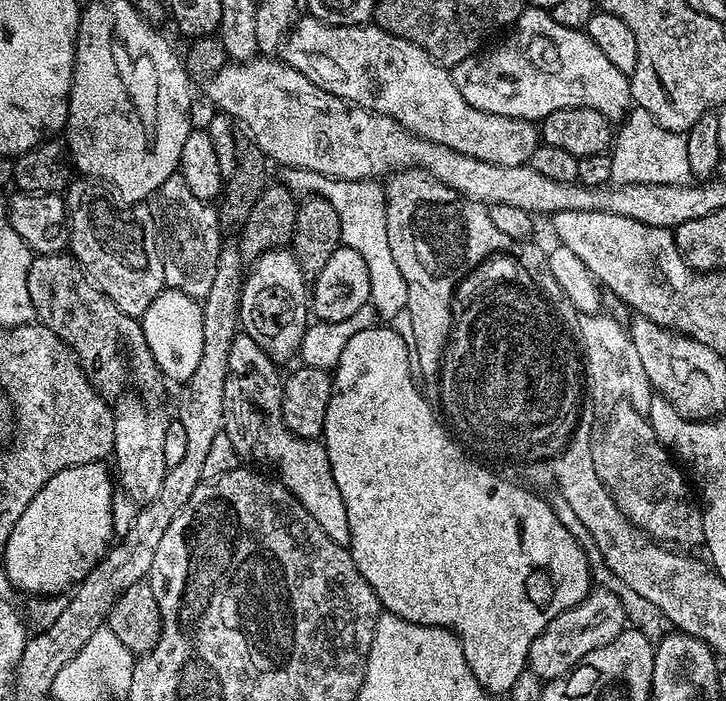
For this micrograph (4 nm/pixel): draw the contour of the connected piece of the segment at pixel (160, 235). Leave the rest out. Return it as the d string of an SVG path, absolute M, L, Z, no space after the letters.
M177 174L166 178L166 182L158 186L150 198L150 211L152 221L156 223L156 239L164 263L165 285L202 302L206 294L210 294L222 247L222 225L217 209L209 201L194 198L190 186L186 186L186 178Z

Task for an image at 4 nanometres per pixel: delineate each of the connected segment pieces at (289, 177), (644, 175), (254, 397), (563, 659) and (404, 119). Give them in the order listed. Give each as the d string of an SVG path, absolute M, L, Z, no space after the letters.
M284 168L281 173L281 183L287 185L292 192L298 196L324 197L337 211L341 245L356 250L366 260L370 273L369 303L375 315L379 319L381 317L383 319L381 321L388 322L398 312L407 309L408 287L390 254L389 238L386 235L388 202L385 198L385 187L376 180L334 179L331 176L318 174L317 171L301 168Z
M633 107L614 136L612 180L621 184L687 184L693 179L690 158L686 158L686 139L666 130L646 110Z
M238 334L230 346L230 362L228 373L224 379L224 433L234 442L234 450L240 455L241 461L257 460L260 464L269 464L273 468L284 487L291 490L294 498L310 510L310 518L334 538L334 542L345 546L350 542L350 518L346 518L346 502L342 502L342 494L338 490L338 482L334 482L334 470L330 470L330 458L326 450L316 440L307 440L296 436L288 429L282 418L282 390L284 381L279 372L277 361L270 359L254 342L254 338Z
M593 587L588 597L570 610L558 614L558 618L554 618L554 622L550 622L538 638L534 638L528 651L528 668L543 682L567 676L582 662L582 658L586 658L586 654L590 654L590 650L598 650L598 646L614 642L625 627L626 619L619 597L604 587Z
M311 14L305 17L305 20L297 19L292 31L288 33L282 45L282 59L294 70L306 74L306 78L310 78L314 86L322 86L322 90L342 98L348 104L365 108L367 112L394 118L415 136L446 146L458 154L466 154L470 158L498 166L518 166L531 161L537 144L541 143L537 125L530 120L515 120L509 116L474 110L474 106L470 106L470 102L462 98L458 86L454 86L451 71L414 42L398 38L372 22L326 24Z

